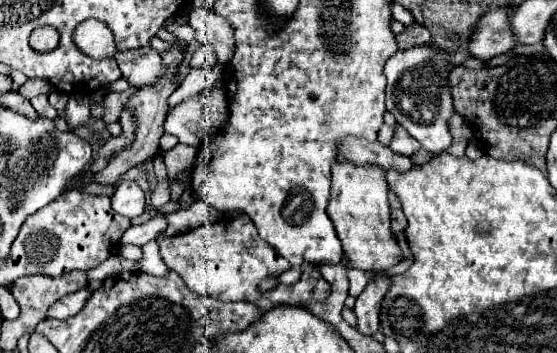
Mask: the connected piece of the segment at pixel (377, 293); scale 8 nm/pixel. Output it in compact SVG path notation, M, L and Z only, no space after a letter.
M379 275L375 279L371 279L367 283L367 287L363 289L363 293L357 297L355 303L355 315L359 319L357 329L365 335L373 335L379 329L379 309L381 309L381 301L387 295L387 291L391 289L393 279L391 275Z

